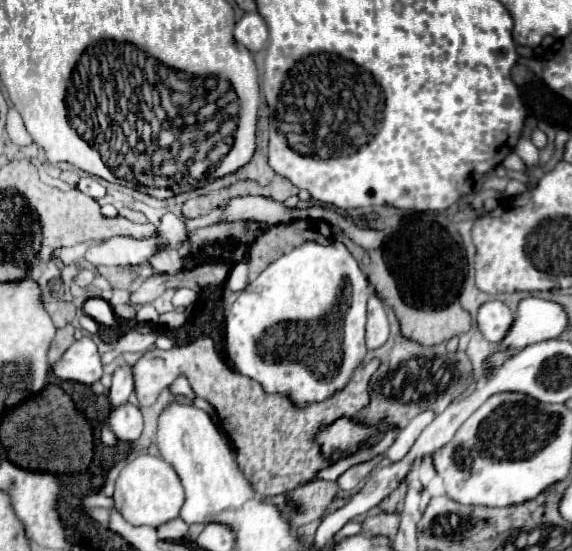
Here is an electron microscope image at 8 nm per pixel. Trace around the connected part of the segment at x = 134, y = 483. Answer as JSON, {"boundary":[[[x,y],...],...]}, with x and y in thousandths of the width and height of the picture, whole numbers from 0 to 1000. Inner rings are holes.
{"boundary":[[[262,824],[238,828],[231,838],[217,846],[217,853],[203,871],[199,918],[234,955],[255,951],[255,955],[276,958],[280,951],[290,951],[311,940],[318,915],[322,915],[318,875],[308,853],[276,828],[262,828]]]}

